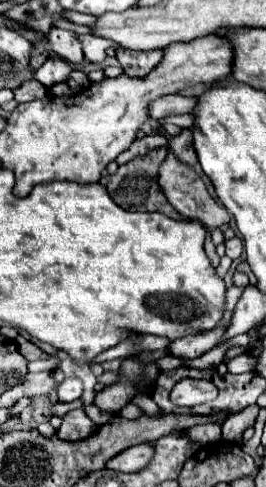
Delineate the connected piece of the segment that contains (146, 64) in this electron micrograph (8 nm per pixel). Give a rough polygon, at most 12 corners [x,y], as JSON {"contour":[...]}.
{"contour":[[116,50],[124,74],[148,76],[158,66],[162,50]]}

